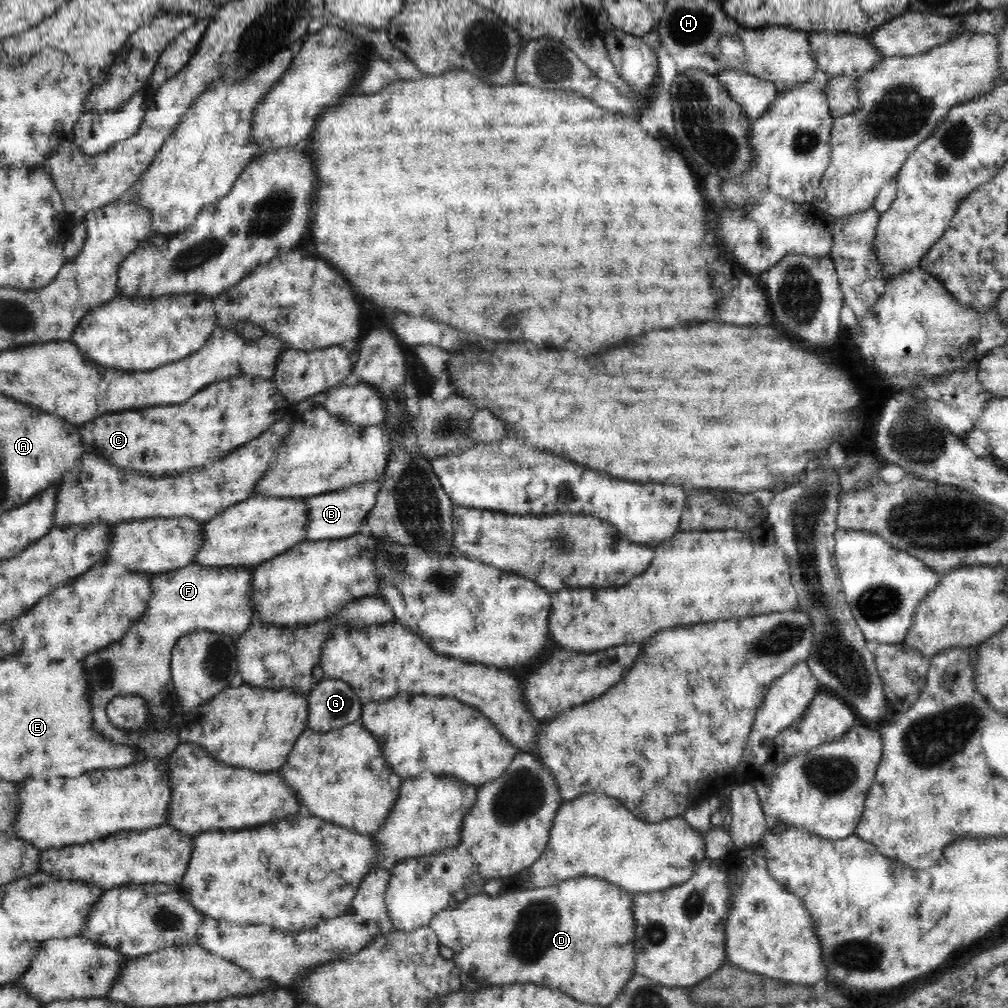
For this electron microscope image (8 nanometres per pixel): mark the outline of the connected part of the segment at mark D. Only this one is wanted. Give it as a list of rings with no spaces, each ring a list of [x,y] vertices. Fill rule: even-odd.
[[[579,876],[544,888],[508,890],[493,896],[470,890],[465,900],[434,915],[429,927],[437,934],[442,946],[453,950],[452,960],[457,968],[468,973],[478,984],[542,984],[566,993],[576,1002],[607,1007],[635,975],[633,896],[604,879],[589,876]]]

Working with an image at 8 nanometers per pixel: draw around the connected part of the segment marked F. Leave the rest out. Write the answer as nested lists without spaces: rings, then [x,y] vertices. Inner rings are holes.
[[[196,562],[180,569],[172,569],[164,573],[153,575],[150,580],[152,587],[152,598],[148,600],[148,610],[144,610],[144,616],[140,622],[136,622],[116,644],[110,648],[90,654],[86,662],[86,672],[90,676],[88,680],[88,698],[92,703],[92,715],[94,720],[94,731],[105,740],[110,740],[117,745],[124,744],[130,747],[139,747],[142,751],[142,759],[146,757],[168,758],[176,747],[181,744],[179,735],[181,725],[184,723],[185,714],[182,711],[178,695],[173,685],[171,673],[171,652],[176,642],[183,634],[192,631],[207,630],[218,632],[237,640],[248,630],[252,621],[252,573],[249,567],[207,567]],[[137,694],[141,696],[150,709],[150,721],[158,726],[146,729],[145,732],[127,732],[118,729],[109,722],[107,716],[107,704],[118,695]]]

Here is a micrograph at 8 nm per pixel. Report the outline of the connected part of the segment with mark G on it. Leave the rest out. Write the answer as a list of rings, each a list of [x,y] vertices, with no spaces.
[[[323,678],[308,695],[308,727],[312,730],[328,732],[361,720],[363,704],[345,680]]]

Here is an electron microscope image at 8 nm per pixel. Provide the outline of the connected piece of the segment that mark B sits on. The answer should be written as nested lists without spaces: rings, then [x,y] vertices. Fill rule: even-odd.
[[[381,481],[360,482],[358,485],[344,486],[332,493],[308,497],[306,505],[309,513],[304,540],[331,541],[332,539],[343,539],[359,532],[358,526],[364,522],[367,514],[376,505],[380,487]]]

